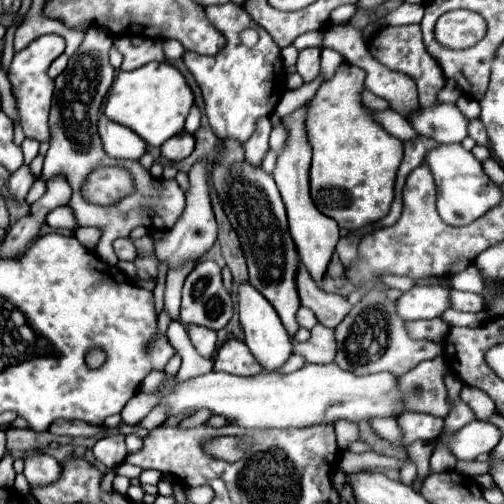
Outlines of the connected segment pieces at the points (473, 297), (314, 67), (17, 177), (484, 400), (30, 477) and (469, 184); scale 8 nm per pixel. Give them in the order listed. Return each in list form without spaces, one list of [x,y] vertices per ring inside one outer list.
[[[452,288],[452,292],[450,292],[450,308],[460,310],[460,312],[480,312],[484,308],[484,300],[478,294],[460,292],[460,290]]]
[[[306,48],[300,52],[296,62],[298,74],[304,82],[312,82],[320,74],[320,48]]]
[[[22,164],[16,172],[12,172],[10,176],[10,182],[8,182],[8,188],[10,188],[10,196],[14,200],[24,200],[24,196],[28,194],[30,186],[36,182],[36,176],[30,172],[30,166],[28,164]]]
[[[476,388],[470,390],[468,394],[466,394],[466,390],[462,390],[462,400],[470,404],[470,408],[476,412],[476,418],[480,418],[480,420],[488,420],[492,414],[496,414],[494,402]]]
[[[38,450],[26,452],[28,456],[24,458],[24,476],[32,486],[48,484],[60,476],[60,464],[52,456]]]
[[[438,144],[426,152],[424,164],[430,168],[438,186],[438,212],[444,222],[452,226],[470,224],[500,202],[500,188],[484,174],[482,164],[462,144]]]

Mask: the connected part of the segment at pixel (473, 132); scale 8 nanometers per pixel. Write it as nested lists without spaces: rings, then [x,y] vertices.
[[[474,118],[470,124],[468,124],[468,134],[476,140],[476,144],[488,144],[488,136],[486,136],[486,128],[484,128],[484,124],[478,120],[478,118]]]

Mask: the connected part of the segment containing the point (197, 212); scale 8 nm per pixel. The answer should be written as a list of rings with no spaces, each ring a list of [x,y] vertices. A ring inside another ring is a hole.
[[[198,160],[192,170],[188,172],[188,180],[190,180],[190,188],[186,192],[186,208],[182,212],[182,216],[178,218],[178,222],[164,232],[162,240],[156,240],[156,236],[150,232],[148,236],[154,242],[154,256],[158,262],[166,262],[168,270],[180,268],[186,262],[192,260],[200,260],[202,254],[206,254],[212,244],[216,242],[218,236],[218,224],[214,220],[214,212],[212,212],[212,204],[210,204],[210,184],[208,184],[208,160]]]

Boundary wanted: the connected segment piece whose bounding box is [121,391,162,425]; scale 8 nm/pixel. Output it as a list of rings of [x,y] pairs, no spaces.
[[[136,393],[123,408],[122,421],[130,425],[139,423],[158,404],[161,396],[161,393]]]

